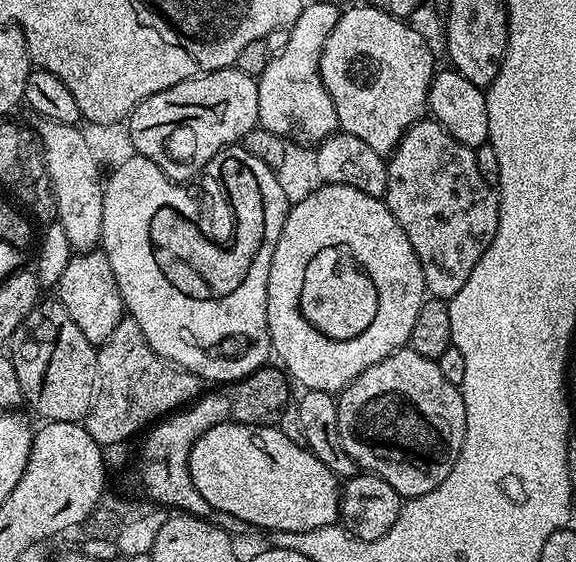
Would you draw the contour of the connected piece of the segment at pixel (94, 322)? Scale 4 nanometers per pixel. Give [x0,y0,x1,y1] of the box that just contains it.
[58,250,125,344]

